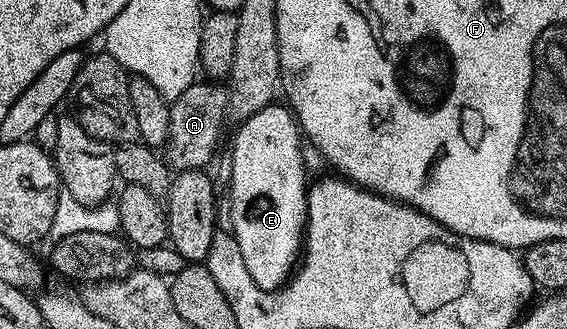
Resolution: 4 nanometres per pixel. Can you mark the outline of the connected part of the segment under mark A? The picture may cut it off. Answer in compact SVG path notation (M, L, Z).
M193 83L189 89L182 91L182 95L171 102L170 135L166 146L167 156L177 170L204 169L212 161L214 147L220 141L220 128L224 125L224 112L228 109L230 93L223 84L208 83L200 85Z

